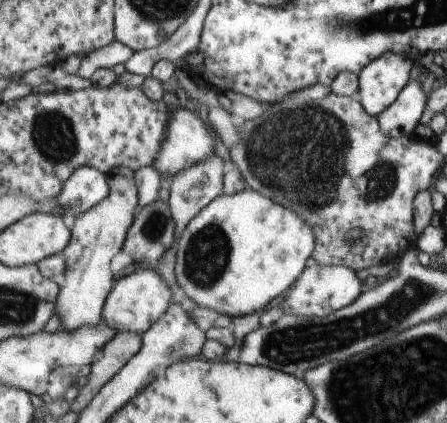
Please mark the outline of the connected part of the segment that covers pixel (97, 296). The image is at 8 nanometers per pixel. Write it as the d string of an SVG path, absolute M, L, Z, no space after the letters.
M116 167L108 174L111 191L100 204L76 218L71 243L63 250L67 260L65 282L61 286L55 316L61 330L76 331L82 327L99 325L108 295L115 287L112 260L123 250L127 234L135 222L134 212L140 202L140 192L134 180L134 171L128 167Z

